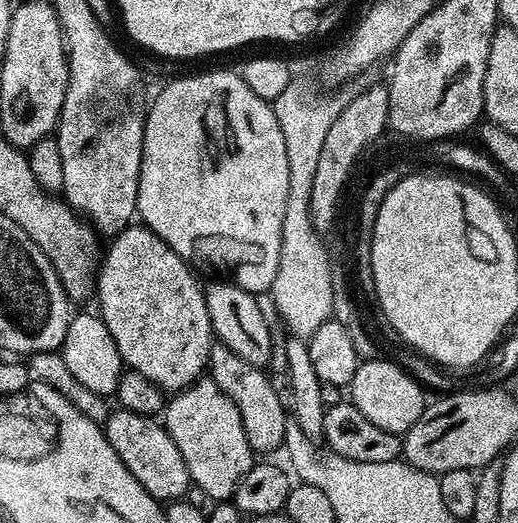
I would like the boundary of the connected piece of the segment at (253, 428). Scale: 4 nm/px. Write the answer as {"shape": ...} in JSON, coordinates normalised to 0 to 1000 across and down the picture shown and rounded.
{"shape":[[[415,658],[407,665],[403,686],[403,719],[458,772],[465,788],[465,811],[473,811],[473,834],[481,841],[486,862],[500,872],[523,872],[531,859],[550,847],[550,818],[558,805],[558,784],[539,763],[531,738],[514,723],[510,709],[488,696],[473,696],[458,673]]]}

